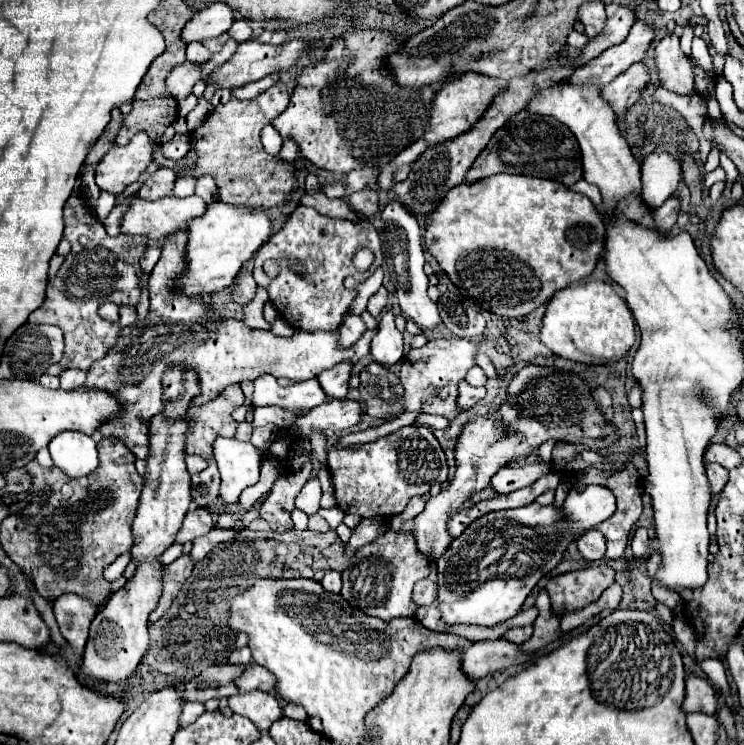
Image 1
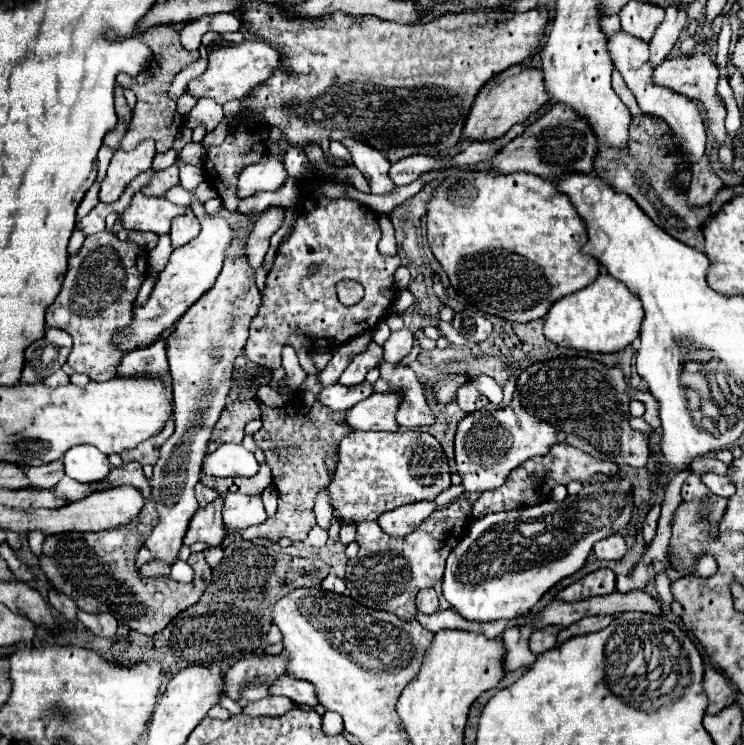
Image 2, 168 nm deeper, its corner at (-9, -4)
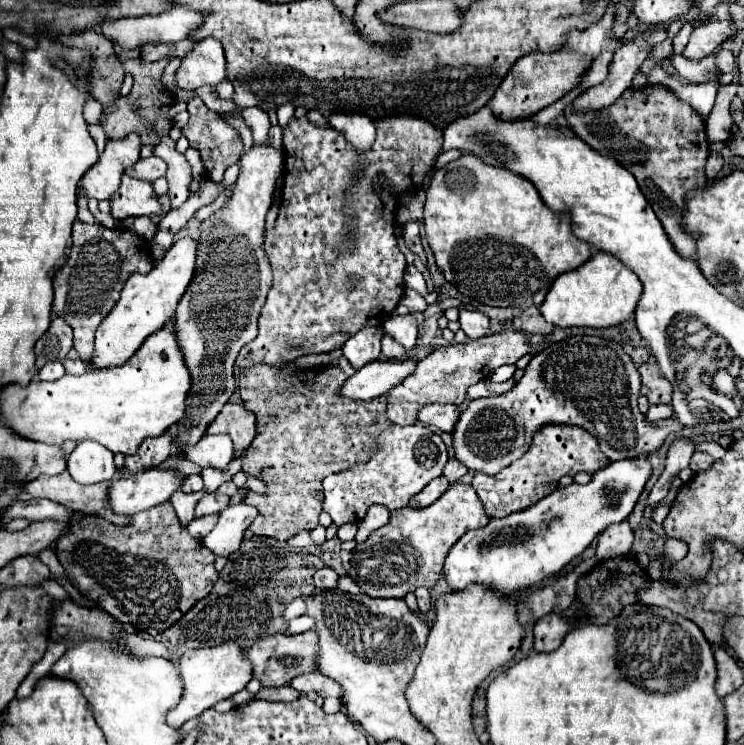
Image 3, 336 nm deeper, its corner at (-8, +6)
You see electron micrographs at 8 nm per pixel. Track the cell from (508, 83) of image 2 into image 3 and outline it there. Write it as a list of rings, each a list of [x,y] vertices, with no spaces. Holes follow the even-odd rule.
[[[558,50],[552,54],[544,52],[532,52],[526,58],[520,58],[510,74],[504,78],[496,94],[492,96],[492,102],[488,102],[488,108],[504,120],[520,120],[520,118],[530,118],[542,108],[558,102],[564,94],[574,90],[582,76],[590,70],[590,60],[582,58],[578,52],[572,50]]]

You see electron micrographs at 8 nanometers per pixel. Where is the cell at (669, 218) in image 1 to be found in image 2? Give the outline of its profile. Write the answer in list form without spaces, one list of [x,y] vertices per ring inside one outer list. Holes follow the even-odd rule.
[[[707,156],[701,160],[701,180],[697,180],[697,176],[693,176],[691,186],[687,188],[687,202],[693,206],[705,206],[709,204],[715,194],[719,192],[719,188],[723,188],[723,182],[711,172],[709,160]]]

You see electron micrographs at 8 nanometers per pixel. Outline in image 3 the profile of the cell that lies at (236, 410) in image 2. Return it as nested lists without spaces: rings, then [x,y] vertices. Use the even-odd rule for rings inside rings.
[[[228,402],[208,426],[206,434],[228,434],[234,442],[236,456],[240,456],[256,438],[256,416],[244,410],[242,404]]]

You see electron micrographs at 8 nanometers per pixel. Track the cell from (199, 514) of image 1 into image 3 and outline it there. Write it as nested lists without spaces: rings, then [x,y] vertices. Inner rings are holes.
[[[208,492],[202,496],[202,500],[196,506],[196,518],[206,516],[206,514],[216,514],[228,506],[230,498],[220,494],[220,492]]]

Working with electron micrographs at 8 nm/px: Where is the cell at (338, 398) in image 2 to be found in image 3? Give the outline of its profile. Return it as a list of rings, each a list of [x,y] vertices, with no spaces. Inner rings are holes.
[[[388,360],[388,362],[370,362],[360,368],[348,382],[342,386],[342,396],[346,398],[362,398],[372,400],[394,386],[398,386],[404,378],[408,378],[416,370],[416,360]]]

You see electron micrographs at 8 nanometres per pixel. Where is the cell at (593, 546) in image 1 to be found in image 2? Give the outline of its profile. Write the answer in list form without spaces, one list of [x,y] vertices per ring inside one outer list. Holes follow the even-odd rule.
[[[613,534],[605,540],[599,540],[593,546],[593,552],[595,552],[597,560],[619,560],[627,552],[627,546],[625,546],[625,540],[621,534]]]

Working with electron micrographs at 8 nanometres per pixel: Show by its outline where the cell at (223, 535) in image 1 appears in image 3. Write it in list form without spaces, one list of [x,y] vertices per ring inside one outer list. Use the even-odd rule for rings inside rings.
[[[258,364],[240,370],[240,398],[244,408],[256,414],[258,422],[256,438],[242,456],[242,470],[244,466],[254,466],[254,472],[262,472],[260,480],[268,482],[266,496],[250,492],[244,500],[258,508],[256,520],[250,526],[252,534],[288,540],[302,530],[314,530],[324,500],[322,480],[330,474],[350,470],[358,462],[368,462],[378,448],[378,436],[392,426],[386,416],[382,418],[382,412],[374,418],[372,412],[356,412],[356,402],[342,402],[340,388],[346,380],[348,376],[342,370],[304,370],[296,364],[288,364],[286,368]],[[360,420],[364,426],[374,428],[356,428]],[[270,482],[278,482],[278,486]],[[276,490],[280,492],[276,494]]]

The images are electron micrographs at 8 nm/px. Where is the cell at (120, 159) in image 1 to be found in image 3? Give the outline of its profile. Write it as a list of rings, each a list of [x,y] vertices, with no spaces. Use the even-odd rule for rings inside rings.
[[[128,134],[120,140],[108,140],[98,162],[86,170],[80,180],[80,188],[88,198],[108,200],[120,184],[124,170],[140,158],[140,138]]]

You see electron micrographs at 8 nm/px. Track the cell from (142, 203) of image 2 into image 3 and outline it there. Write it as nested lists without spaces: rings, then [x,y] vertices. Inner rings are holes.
[[[124,174],[120,188],[110,198],[110,214],[116,220],[124,220],[130,216],[152,216],[152,214],[162,216],[162,208],[150,182],[136,180]]]

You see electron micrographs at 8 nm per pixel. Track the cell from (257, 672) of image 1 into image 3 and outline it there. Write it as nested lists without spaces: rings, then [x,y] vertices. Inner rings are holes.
[[[312,672],[312,674],[302,674],[300,678],[294,678],[290,682],[292,688],[296,688],[298,692],[316,692],[318,696],[322,698],[328,698],[328,696],[336,696],[336,698],[342,698],[344,690],[340,688],[338,682],[334,682],[332,678],[320,674],[320,672]]]

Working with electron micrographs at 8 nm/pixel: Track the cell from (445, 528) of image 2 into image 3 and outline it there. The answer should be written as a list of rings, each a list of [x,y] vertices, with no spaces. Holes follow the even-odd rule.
[[[454,482],[432,506],[390,512],[390,522],[372,532],[364,544],[354,548],[348,574],[360,590],[372,598],[404,598],[418,586],[430,590],[440,580],[444,558],[454,542],[468,530],[486,526],[488,520],[490,516],[484,512],[476,490],[470,484]]]

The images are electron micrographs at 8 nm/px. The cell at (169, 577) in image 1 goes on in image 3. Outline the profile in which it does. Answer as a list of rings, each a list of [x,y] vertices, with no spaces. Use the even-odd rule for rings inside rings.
[[[170,502],[154,506],[150,510],[132,516],[130,526],[114,526],[108,520],[80,520],[72,524],[72,530],[56,542],[56,554],[66,574],[74,578],[84,596],[100,602],[100,608],[112,614],[118,622],[134,626],[130,630],[146,632],[150,636],[162,634],[176,624],[198,600],[206,598],[218,574],[214,570],[216,556],[206,548],[200,550],[200,540],[192,538],[184,526],[180,526]]]

